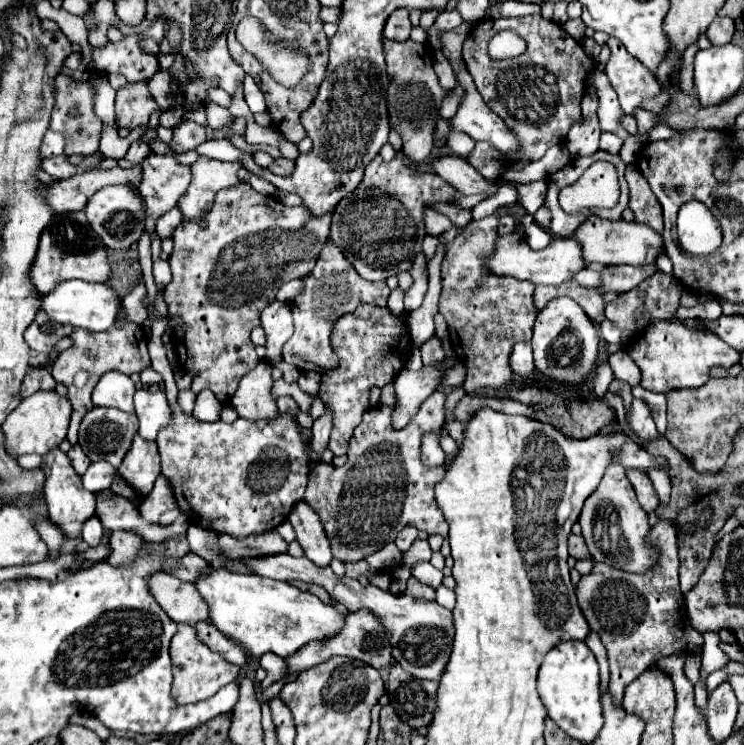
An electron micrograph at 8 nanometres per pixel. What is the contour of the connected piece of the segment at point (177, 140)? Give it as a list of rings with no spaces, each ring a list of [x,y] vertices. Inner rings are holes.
[[[182,121],[182,123],[178,123],[172,131],[174,131],[174,137],[172,137],[172,141],[170,141],[168,145],[170,145],[174,151],[178,151],[178,153],[190,151],[190,149],[192,149],[190,145],[194,145],[194,149],[196,149],[200,143],[206,141],[204,127],[200,127],[200,125],[194,123],[194,121]],[[180,145],[186,145],[186,147],[180,147]]]

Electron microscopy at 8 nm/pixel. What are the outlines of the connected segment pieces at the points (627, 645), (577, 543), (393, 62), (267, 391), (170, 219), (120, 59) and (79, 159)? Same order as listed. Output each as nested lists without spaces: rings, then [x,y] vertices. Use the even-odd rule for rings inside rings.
[[[658,521],[652,527],[650,541],[660,547],[662,559],[656,565],[656,571],[646,575],[628,575],[616,569],[606,571],[604,563],[594,563],[592,573],[584,575],[576,587],[578,603],[582,613],[594,629],[606,651],[610,663],[610,693],[616,703],[622,701],[624,689],[636,679],[644,669],[648,669],[658,659],[664,659],[672,653],[696,653],[704,639],[702,635],[690,627],[684,595],[678,587],[676,573],[678,573],[678,549],[676,549],[676,529],[672,525]],[[640,577],[640,579],[632,579]]]
[[[570,535],[568,537],[568,551],[574,559],[592,559],[582,535]]]
[[[384,39],[384,55],[390,75],[390,89],[388,89],[388,111],[390,111],[390,125],[400,131],[404,141],[404,153],[412,161],[424,161],[432,147],[434,147],[434,127],[438,123],[436,111],[446,97],[446,91],[440,87],[434,67],[432,55],[426,43],[414,43],[412,39],[398,43]]]
[[[260,361],[252,373],[246,373],[230,399],[232,407],[244,419],[274,419],[278,413],[272,397],[272,365]]]
[[[178,207],[170,209],[168,213],[164,213],[164,217],[160,217],[160,221],[158,221],[158,225],[156,225],[158,237],[160,237],[160,239],[170,239],[172,233],[174,233],[174,229],[176,229],[180,223],[182,223],[182,217],[180,217],[180,213],[178,213]]]
[[[154,21],[152,27],[142,32],[142,35],[130,35],[120,43],[108,43],[102,49],[94,49],[92,63],[96,73],[120,73],[128,83],[150,79],[158,71],[158,59],[140,51],[138,41],[142,37],[154,37],[160,41],[160,37],[164,37],[162,21]]]
[[[100,151],[95,152],[92,155],[76,155],[69,157],[69,160],[72,164],[83,167],[85,170],[94,167],[100,159],[102,159],[103,155]]]

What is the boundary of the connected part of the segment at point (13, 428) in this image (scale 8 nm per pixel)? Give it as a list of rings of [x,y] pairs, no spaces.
[[[40,391],[24,399],[4,421],[4,447],[8,455],[18,459],[26,453],[46,455],[48,451],[56,449],[62,439],[66,439],[70,413],[72,405],[68,405],[68,399],[60,397],[56,391]]]

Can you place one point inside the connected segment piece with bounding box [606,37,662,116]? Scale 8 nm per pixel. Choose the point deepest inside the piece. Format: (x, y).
(630, 79)

